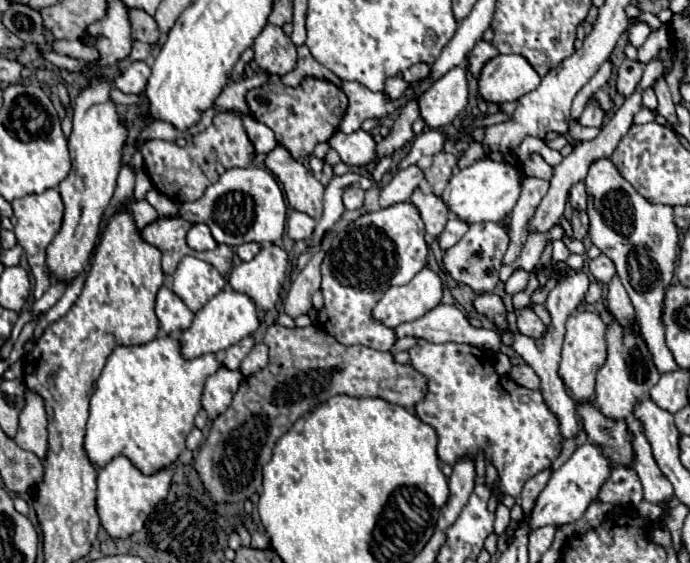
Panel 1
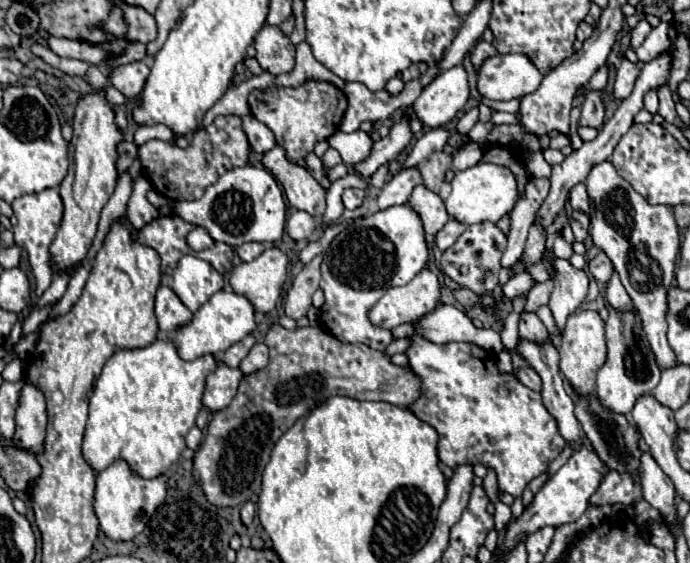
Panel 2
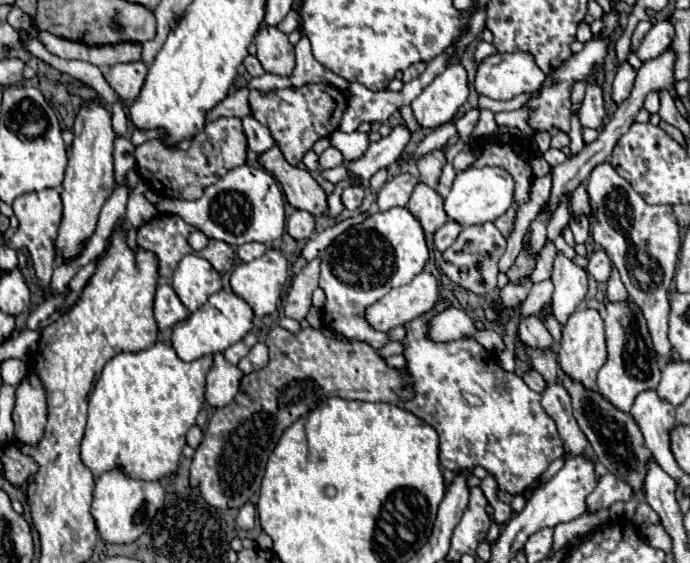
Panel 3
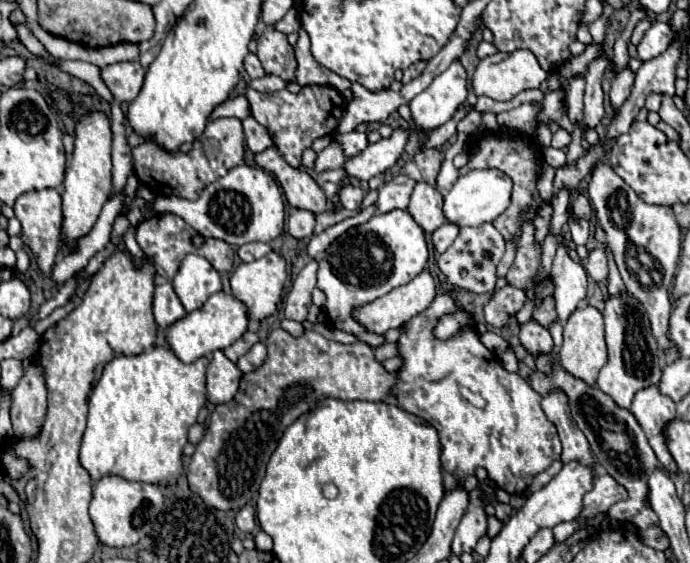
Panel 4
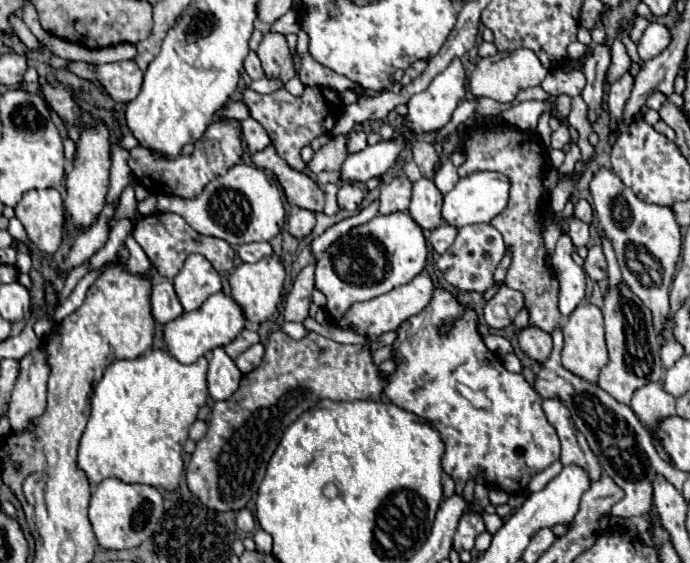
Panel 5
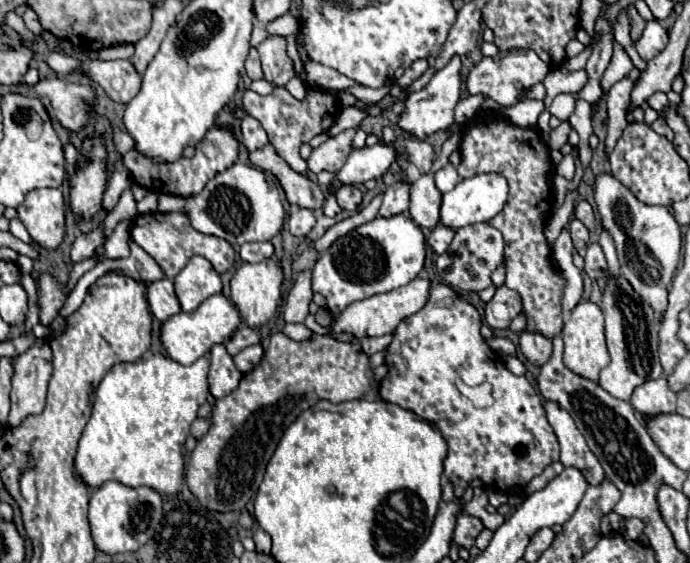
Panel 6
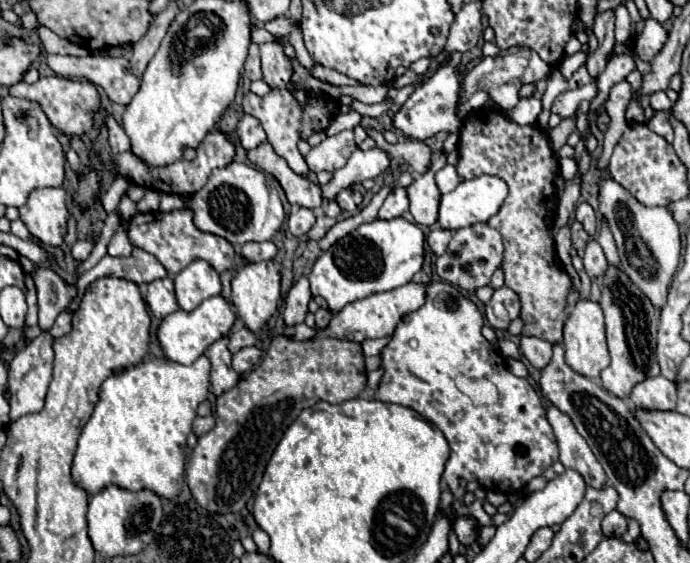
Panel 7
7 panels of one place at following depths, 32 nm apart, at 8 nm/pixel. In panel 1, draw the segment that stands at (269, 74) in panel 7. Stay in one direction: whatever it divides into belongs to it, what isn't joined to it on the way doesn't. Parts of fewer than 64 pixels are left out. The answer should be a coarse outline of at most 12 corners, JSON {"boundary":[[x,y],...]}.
{"boundary":[[266,24],[254,60],[268,74],[296,66],[296,46],[280,26]]}

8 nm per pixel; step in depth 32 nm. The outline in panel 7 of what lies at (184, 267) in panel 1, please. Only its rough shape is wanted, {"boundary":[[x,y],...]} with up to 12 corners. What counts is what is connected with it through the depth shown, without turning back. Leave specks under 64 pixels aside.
{"boundary":[[194,260],[174,278],[178,306],[194,310],[222,290],[218,272]]}

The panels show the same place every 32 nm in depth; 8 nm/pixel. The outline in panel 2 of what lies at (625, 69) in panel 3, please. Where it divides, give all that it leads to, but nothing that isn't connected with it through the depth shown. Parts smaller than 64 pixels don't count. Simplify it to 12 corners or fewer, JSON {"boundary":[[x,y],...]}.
{"boundary":[[624,58],[614,82],[614,98],[630,96],[640,68]]}

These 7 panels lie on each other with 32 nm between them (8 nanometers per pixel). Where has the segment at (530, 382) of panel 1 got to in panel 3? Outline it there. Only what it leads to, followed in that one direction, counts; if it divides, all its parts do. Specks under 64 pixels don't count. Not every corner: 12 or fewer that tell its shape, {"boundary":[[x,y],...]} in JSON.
{"boundary":[[534,368],[524,374],[524,382],[534,392],[544,392],[546,384]]}

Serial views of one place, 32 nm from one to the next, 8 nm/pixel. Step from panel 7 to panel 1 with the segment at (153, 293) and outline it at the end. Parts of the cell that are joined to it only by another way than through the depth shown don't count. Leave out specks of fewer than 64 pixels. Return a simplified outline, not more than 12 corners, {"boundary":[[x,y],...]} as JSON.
{"boundary":[[166,286],[158,290],[156,316],[166,334],[186,330],[194,314]]}

